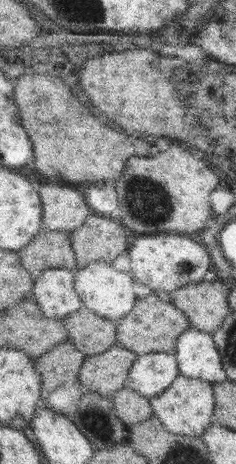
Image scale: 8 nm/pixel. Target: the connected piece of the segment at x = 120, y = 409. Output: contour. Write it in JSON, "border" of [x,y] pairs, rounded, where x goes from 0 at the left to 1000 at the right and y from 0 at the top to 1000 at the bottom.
{"border":[[[530,832],[470,856],[492,890],[542,918],[653,894],[636,858],[589,849],[564,834]]]}

